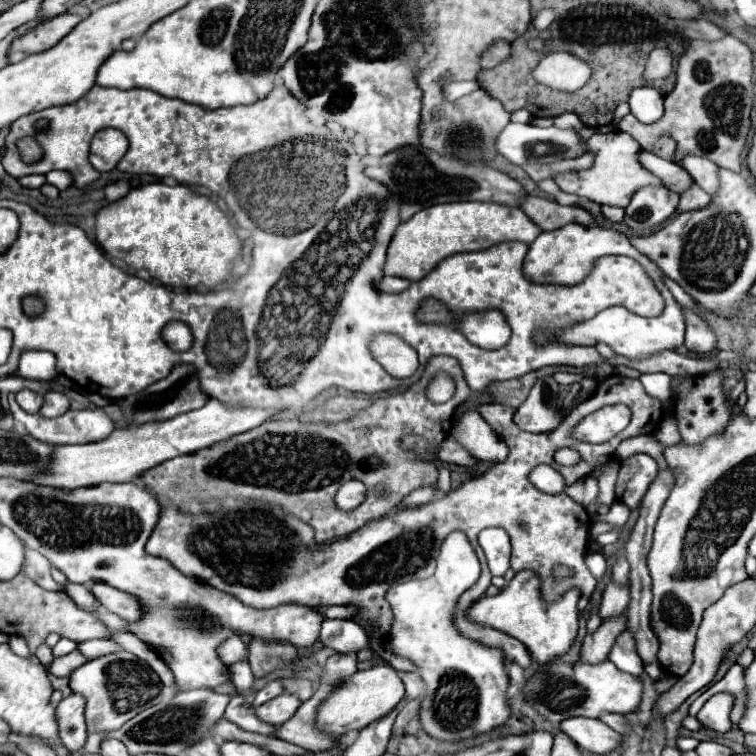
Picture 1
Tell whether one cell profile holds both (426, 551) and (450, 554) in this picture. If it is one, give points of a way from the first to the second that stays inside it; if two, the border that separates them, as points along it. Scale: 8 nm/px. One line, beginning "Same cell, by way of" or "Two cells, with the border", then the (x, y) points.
Two cells, with the border (440, 552), (443, 541), (445, 537), (448, 537), (448, 534), (462, 531), (466, 534), (467, 539), (477, 552), (478, 558)

